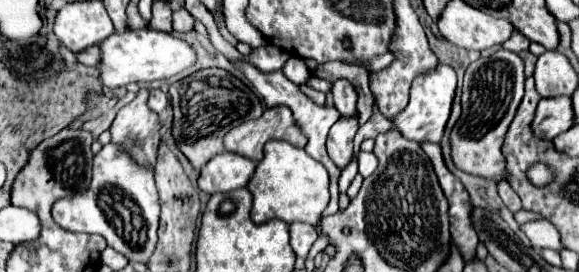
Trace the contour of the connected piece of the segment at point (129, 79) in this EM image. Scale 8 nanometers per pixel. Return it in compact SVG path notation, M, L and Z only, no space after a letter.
M134 29L122 35L114 33L110 35L110 39L104 39L100 43L100 49L102 49L100 81L110 89L126 87L128 83L150 83L150 81L170 79L172 75L196 63L196 51L188 41L172 33L154 31L154 29Z

